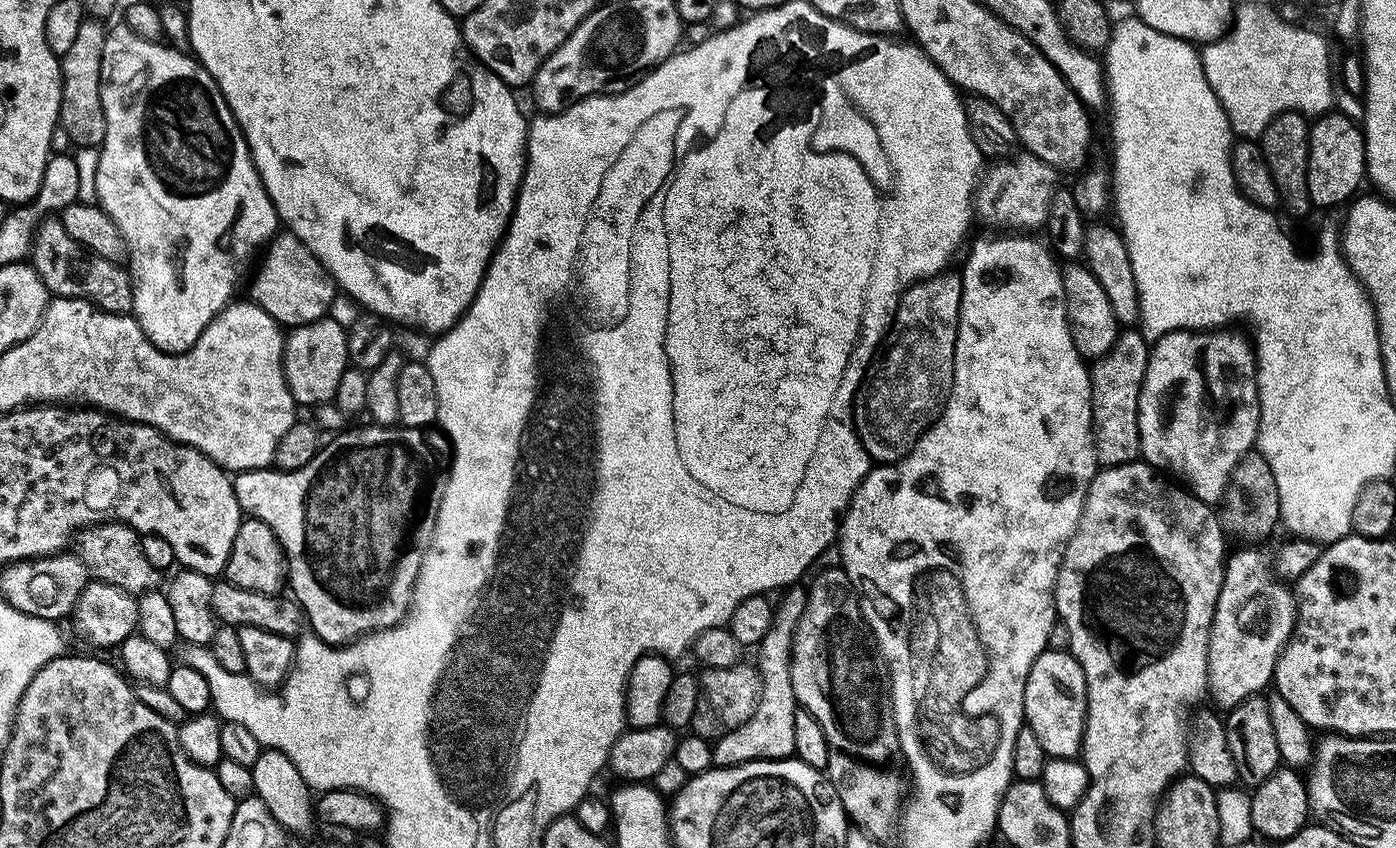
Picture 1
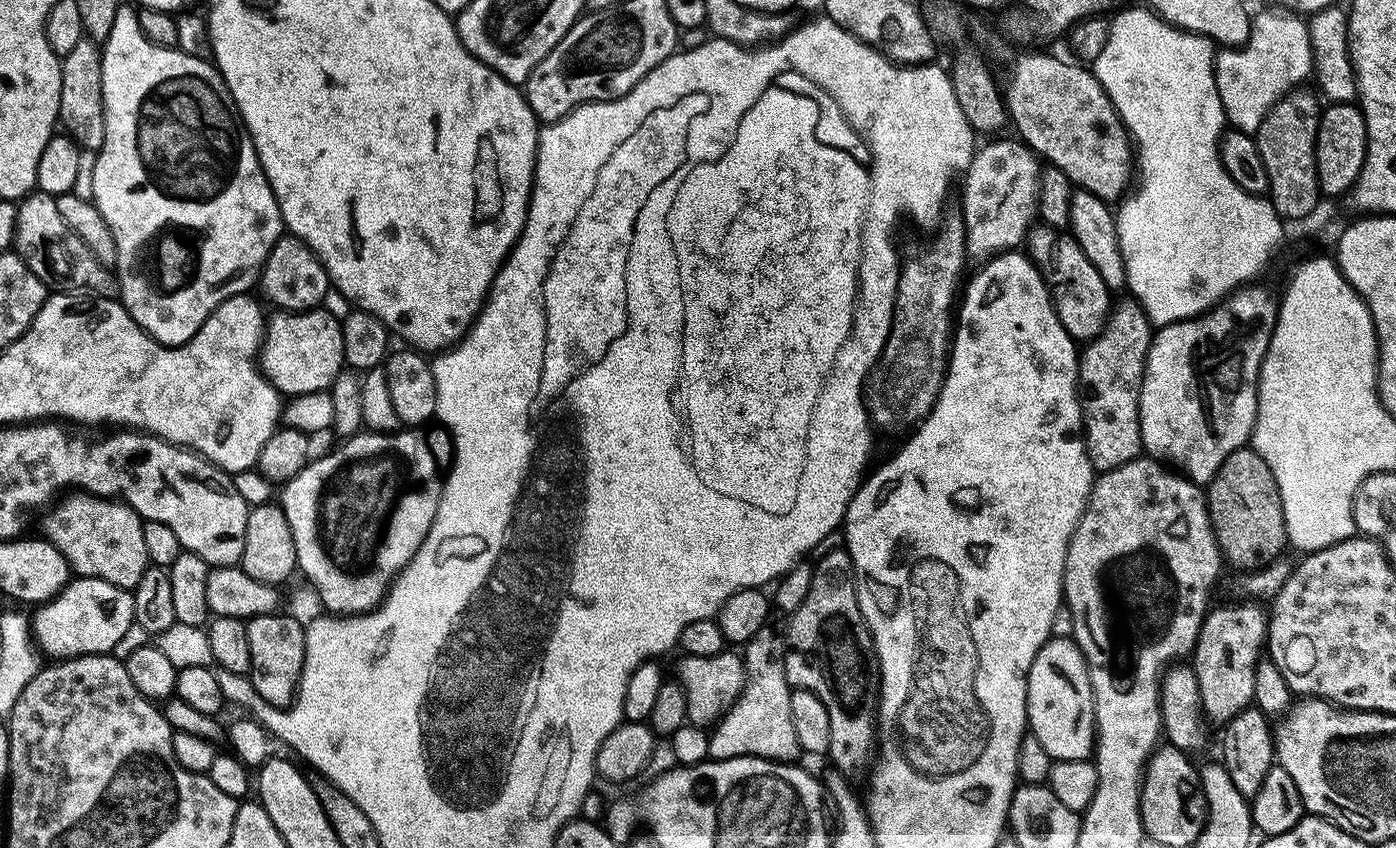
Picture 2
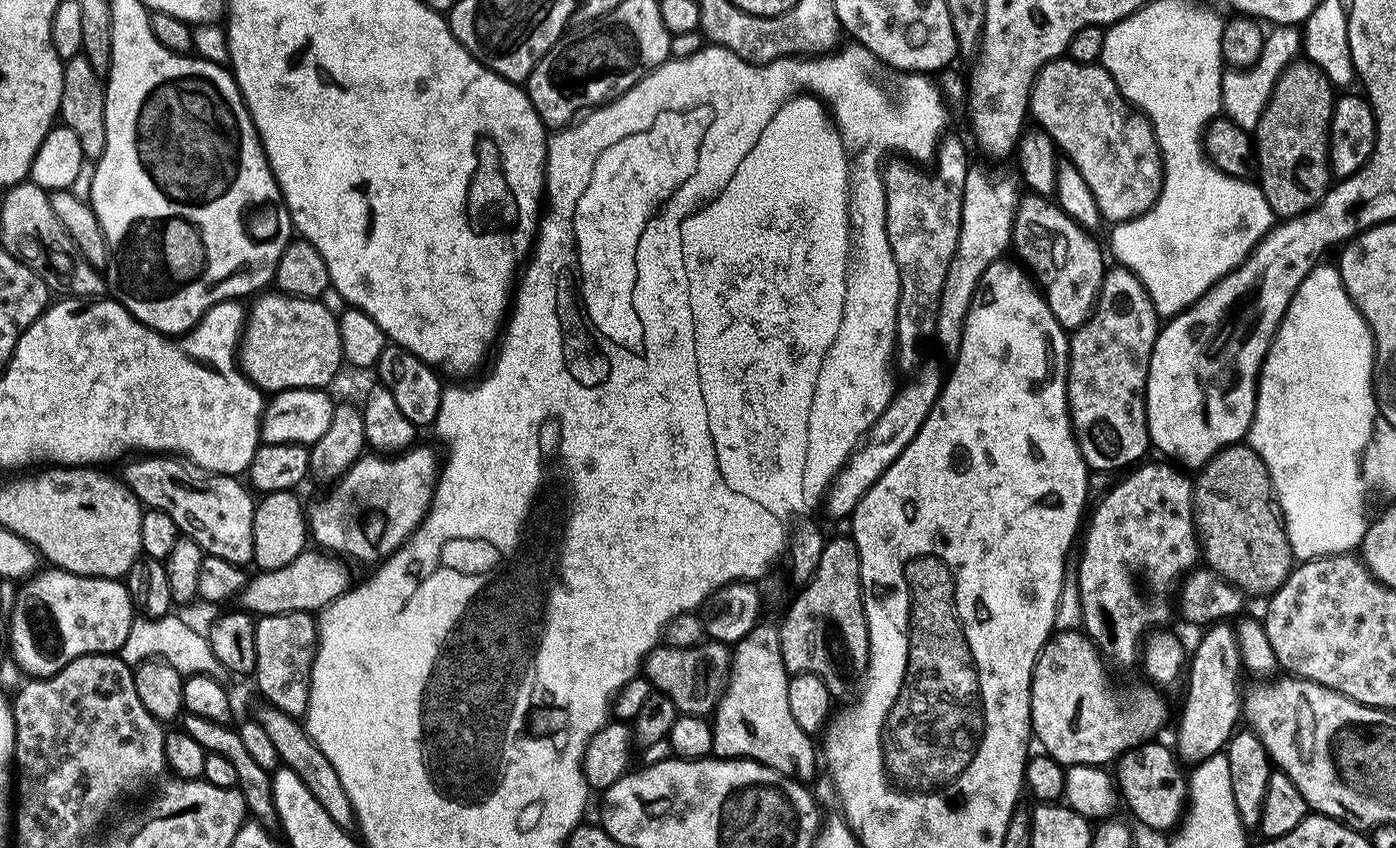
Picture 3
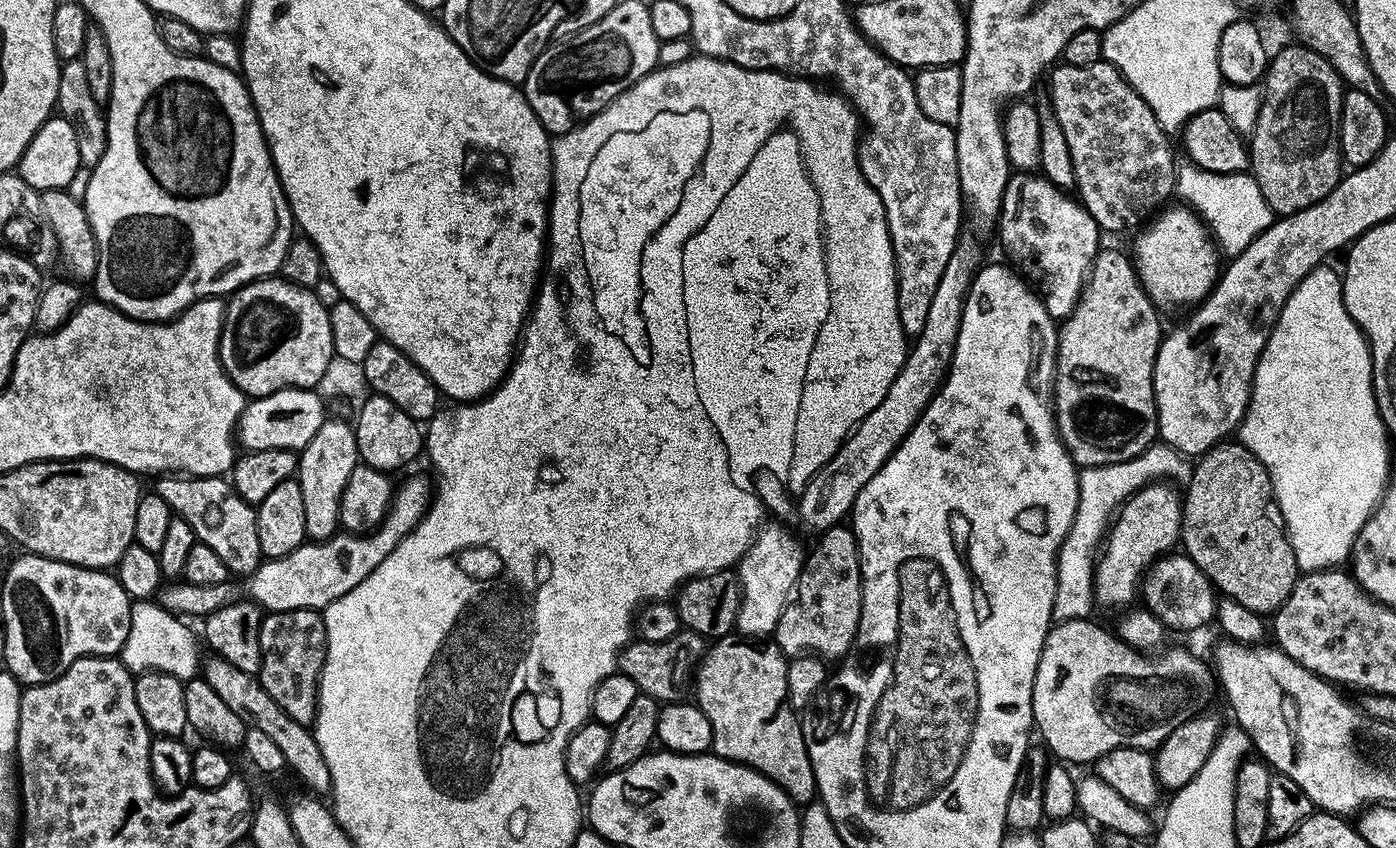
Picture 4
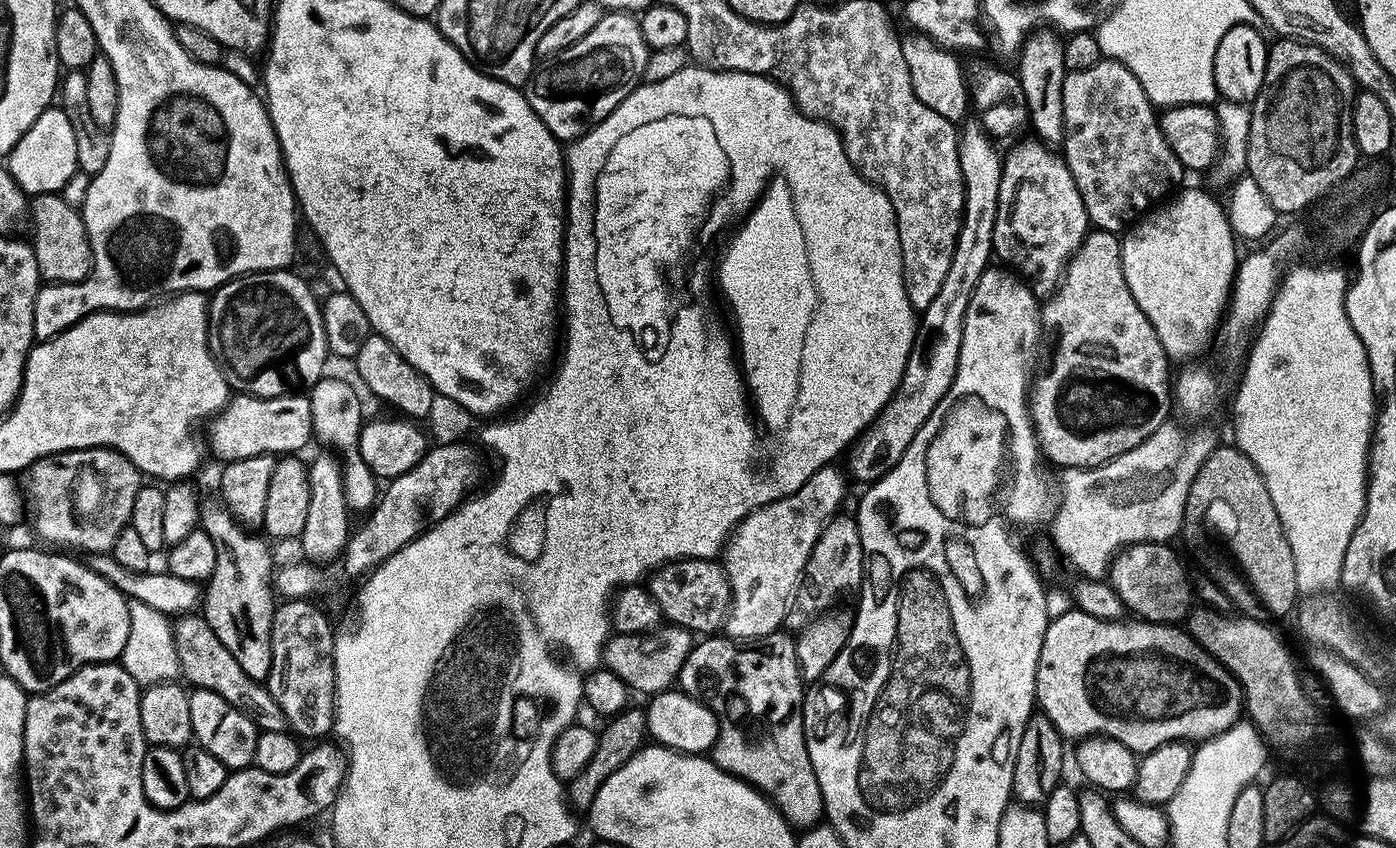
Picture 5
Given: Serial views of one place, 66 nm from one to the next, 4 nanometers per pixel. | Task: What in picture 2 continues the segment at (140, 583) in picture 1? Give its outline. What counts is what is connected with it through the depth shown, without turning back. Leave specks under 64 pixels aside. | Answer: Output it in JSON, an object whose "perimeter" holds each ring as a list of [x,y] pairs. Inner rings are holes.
{"perimeter":[[[91,494],[69,496],[72,497],[65,504],[55,505],[56,513],[48,520],[47,539],[64,555],[77,577],[105,580],[119,588],[135,590],[150,567],[145,521],[123,502]]]}

